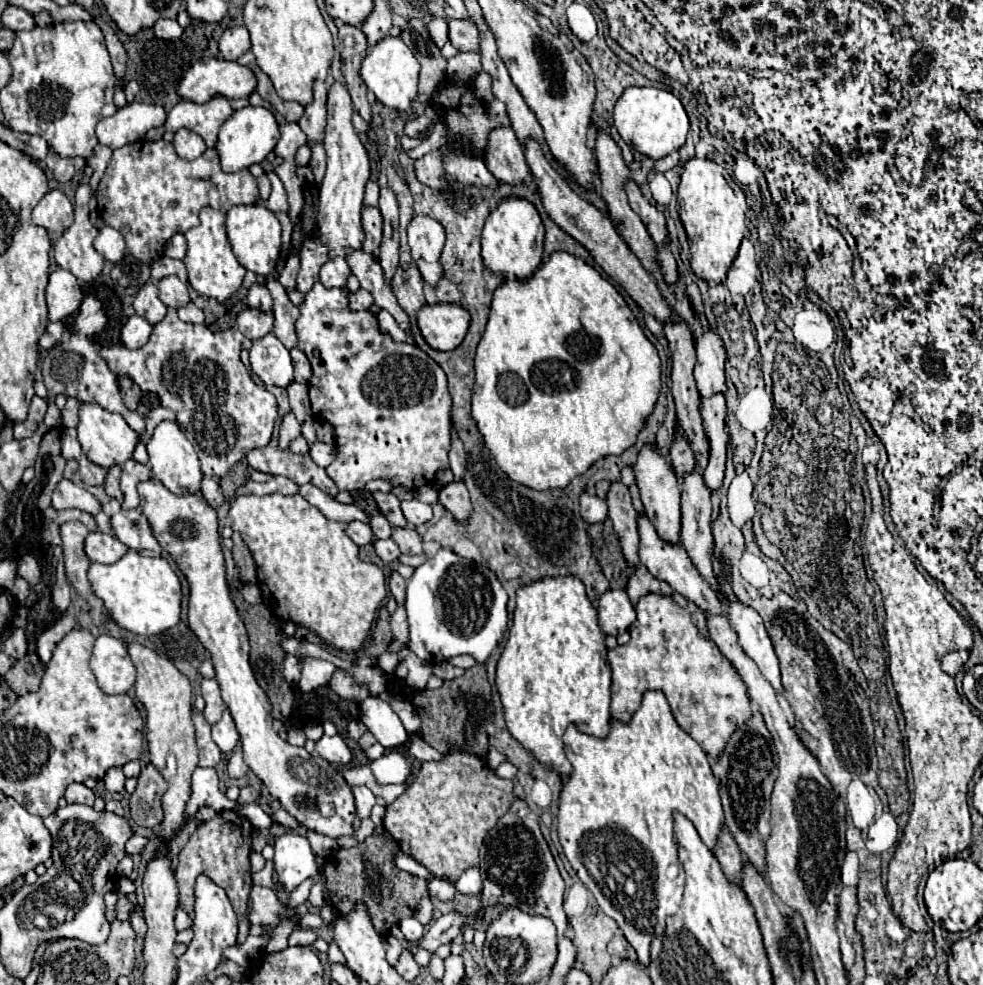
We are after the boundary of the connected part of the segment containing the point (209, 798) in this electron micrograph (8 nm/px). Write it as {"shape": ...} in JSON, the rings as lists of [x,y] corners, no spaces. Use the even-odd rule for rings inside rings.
{"shape":[[[195,768],[193,780],[191,780],[191,798],[185,806],[183,826],[191,822],[191,818],[197,814],[199,806],[211,806],[217,812],[235,810],[235,806],[237,806],[235,800],[229,800],[219,790],[219,780],[217,780],[215,768]]]}

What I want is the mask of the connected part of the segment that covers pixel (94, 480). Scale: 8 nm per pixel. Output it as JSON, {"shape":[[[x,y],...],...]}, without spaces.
{"shape":[[[85,454],[79,458],[79,478],[83,480],[83,484],[87,484],[87,486],[97,486],[97,484],[103,484],[103,480],[105,480],[105,474],[107,474],[107,470],[105,468],[101,468],[101,466],[97,466],[97,464],[93,464]]]}

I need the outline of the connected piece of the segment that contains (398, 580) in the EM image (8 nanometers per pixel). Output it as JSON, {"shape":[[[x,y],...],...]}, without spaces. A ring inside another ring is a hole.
{"shape":[[[393,570],[391,576],[389,576],[389,590],[391,590],[391,594],[395,596],[395,600],[397,600],[399,604],[405,600],[405,584],[407,584],[407,582],[399,576],[399,572]]]}

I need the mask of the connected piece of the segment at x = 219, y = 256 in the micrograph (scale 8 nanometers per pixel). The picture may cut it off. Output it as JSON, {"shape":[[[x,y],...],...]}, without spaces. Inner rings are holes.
{"shape":[[[205,208],[205,210],[201,210],[199,220],[201,220],[201,224],[197,228],[191,228],[185,234],[189,248],[187,248],[183,262],[189,272],[189,284],[199,294],[203,294],[207,298],[215,298],[217,302],[225,302],[241,288],[245,270],[237,262],[233,248],[231,248],[231,242],[225,234],[225,214],[219,210],[213,210],[213,208]]]}

